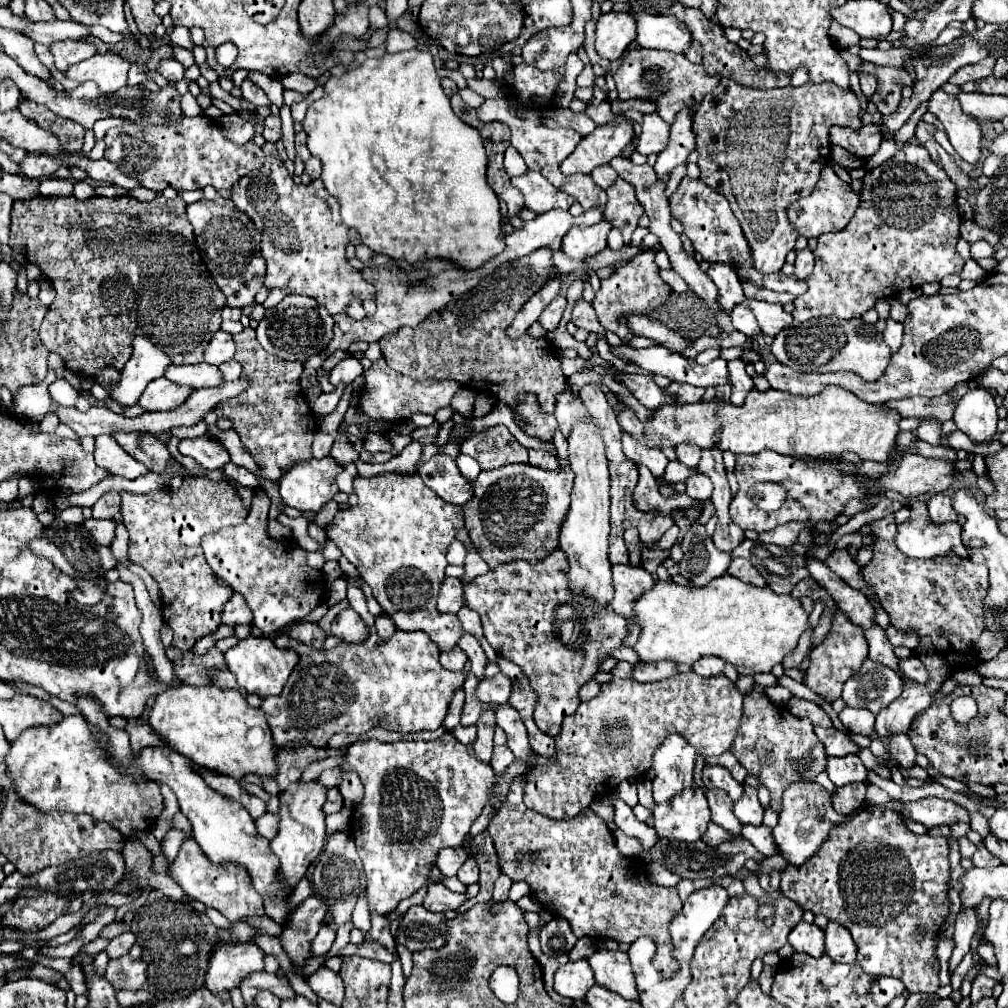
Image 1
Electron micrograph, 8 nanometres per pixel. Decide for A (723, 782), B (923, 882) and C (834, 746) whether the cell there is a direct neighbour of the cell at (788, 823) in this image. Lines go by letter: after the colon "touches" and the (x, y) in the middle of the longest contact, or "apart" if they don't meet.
A: apart
B: touches (819, 848)
C: apart

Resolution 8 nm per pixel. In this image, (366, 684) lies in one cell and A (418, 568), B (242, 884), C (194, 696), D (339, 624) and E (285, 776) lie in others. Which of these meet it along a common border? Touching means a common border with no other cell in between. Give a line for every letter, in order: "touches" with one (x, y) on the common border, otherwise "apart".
A: touches (426, 634)
B: apart
C: touches (268, 726)
D: touches (355, 643)
E: touches (312, 744)

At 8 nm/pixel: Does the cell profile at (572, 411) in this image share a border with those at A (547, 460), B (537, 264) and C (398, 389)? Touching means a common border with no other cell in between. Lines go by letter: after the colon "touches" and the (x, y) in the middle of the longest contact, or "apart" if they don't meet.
A: apart
B: touches (555, 400)
C: apart

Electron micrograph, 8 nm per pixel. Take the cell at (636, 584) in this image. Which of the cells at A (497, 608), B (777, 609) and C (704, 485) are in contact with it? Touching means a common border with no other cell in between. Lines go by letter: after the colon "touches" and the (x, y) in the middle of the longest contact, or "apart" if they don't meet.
A: touches (616, 613)
B: touches (642, 596)
C: apart

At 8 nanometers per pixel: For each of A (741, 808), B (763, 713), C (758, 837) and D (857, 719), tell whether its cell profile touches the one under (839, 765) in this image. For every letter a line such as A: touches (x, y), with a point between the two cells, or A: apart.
A: apart
B: touches (826, 763)
C: apart
D: apart

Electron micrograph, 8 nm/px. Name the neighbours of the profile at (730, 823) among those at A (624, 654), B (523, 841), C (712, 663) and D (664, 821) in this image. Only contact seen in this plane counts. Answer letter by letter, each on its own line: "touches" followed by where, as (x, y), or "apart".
A: apart
B: apart
C: apart
D: touches (708, 807)

